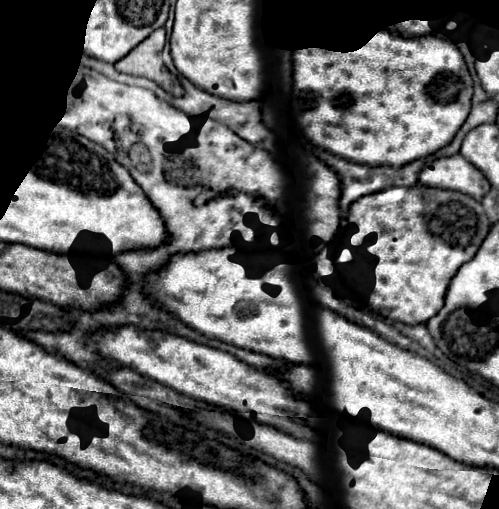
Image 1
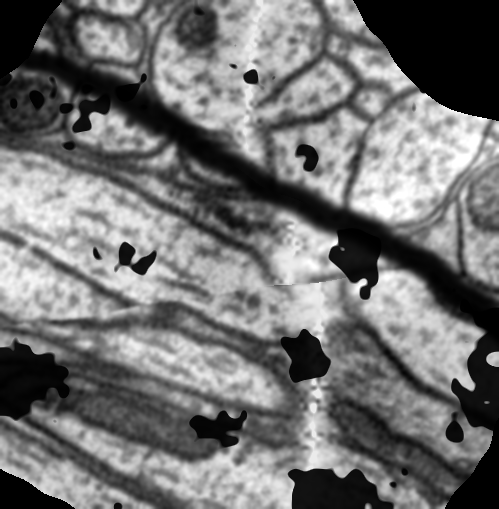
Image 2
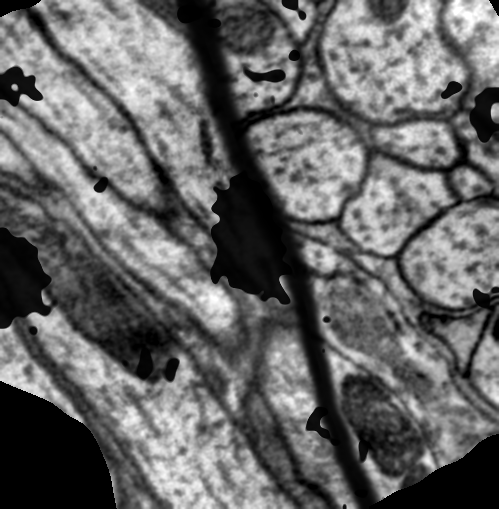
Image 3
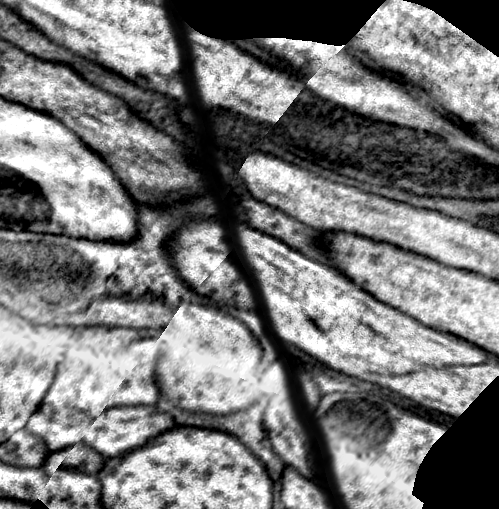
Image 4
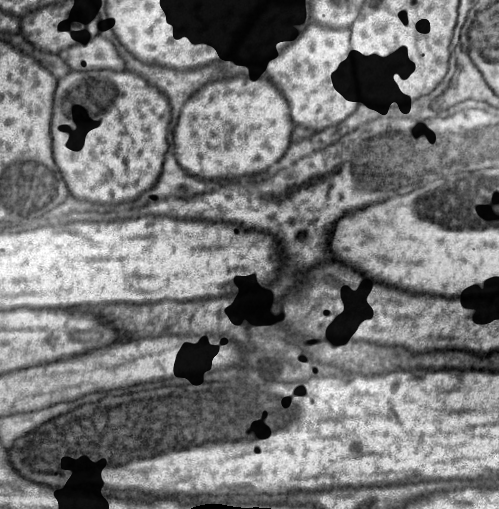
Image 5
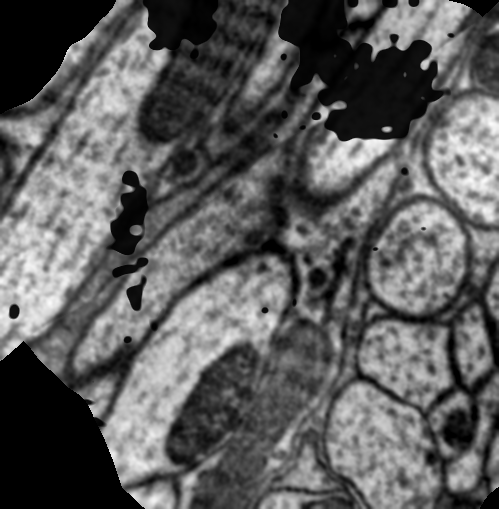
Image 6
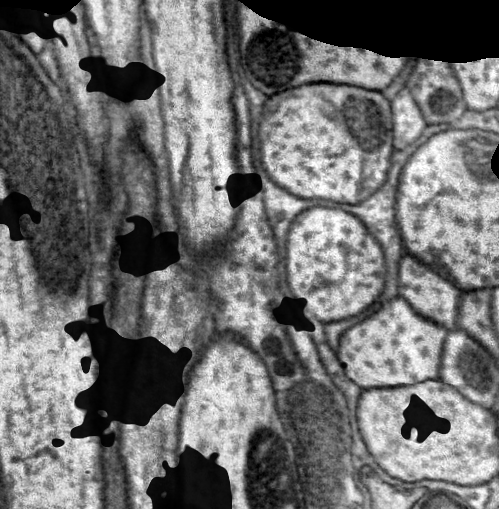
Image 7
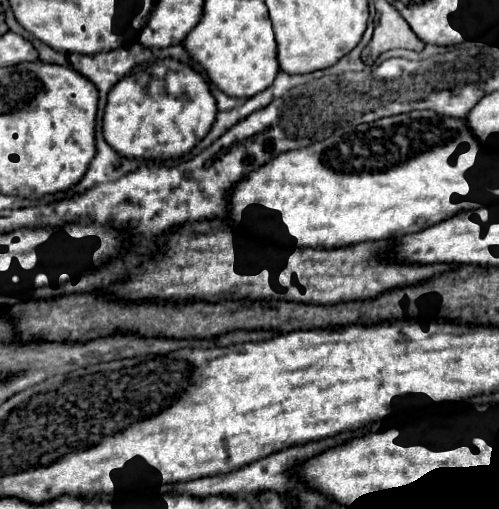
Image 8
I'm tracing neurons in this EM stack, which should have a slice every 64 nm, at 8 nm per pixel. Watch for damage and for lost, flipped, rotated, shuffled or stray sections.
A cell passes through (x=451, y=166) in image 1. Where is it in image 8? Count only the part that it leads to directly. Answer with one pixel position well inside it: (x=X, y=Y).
(x=10, y=50)

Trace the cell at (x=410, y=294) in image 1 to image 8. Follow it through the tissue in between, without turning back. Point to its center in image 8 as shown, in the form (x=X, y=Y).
(x=37, y=120)

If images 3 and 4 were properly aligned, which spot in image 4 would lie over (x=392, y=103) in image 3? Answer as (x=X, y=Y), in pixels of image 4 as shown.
(x=162, y=452)

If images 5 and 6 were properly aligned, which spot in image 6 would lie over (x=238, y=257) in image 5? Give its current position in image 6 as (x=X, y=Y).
(x=316, y=187)

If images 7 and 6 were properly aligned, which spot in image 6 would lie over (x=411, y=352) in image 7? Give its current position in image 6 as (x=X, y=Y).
(x=419, y=374)

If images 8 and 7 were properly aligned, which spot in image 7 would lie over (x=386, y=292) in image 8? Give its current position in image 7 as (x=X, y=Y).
(x=127, y=470)

